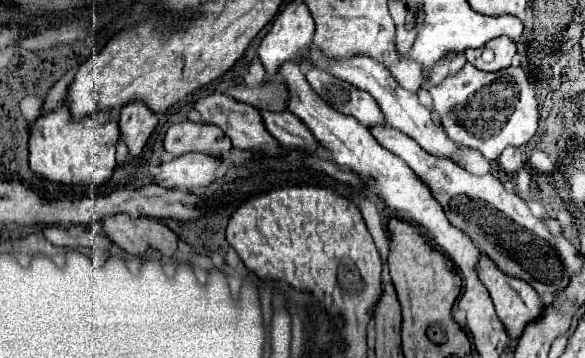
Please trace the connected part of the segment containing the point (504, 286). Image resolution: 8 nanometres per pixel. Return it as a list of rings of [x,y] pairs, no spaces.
[[[481,252],[481,258],[477,262],[477,274],[479,274],[479,280],[483,282],[483,286],[489,290],[489,294],[493,298],[493,304],[495,304],[495,310],[497,310],[497,316],[501,318],[507,334],[513,340],[517,340],[523,334],[527,324],[531,324],[531,322],[535,322],[543,316],[543,300],[539,298],[539,294],[527,282],[523,282],[521,278],[515,278],[515,276],[509,276],[505,272],[501,272],[495,266],[495,262],[491,258],[487,258],[483,252]]]

